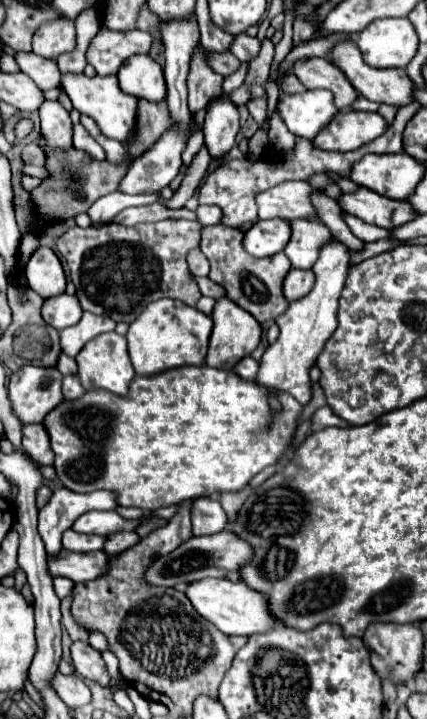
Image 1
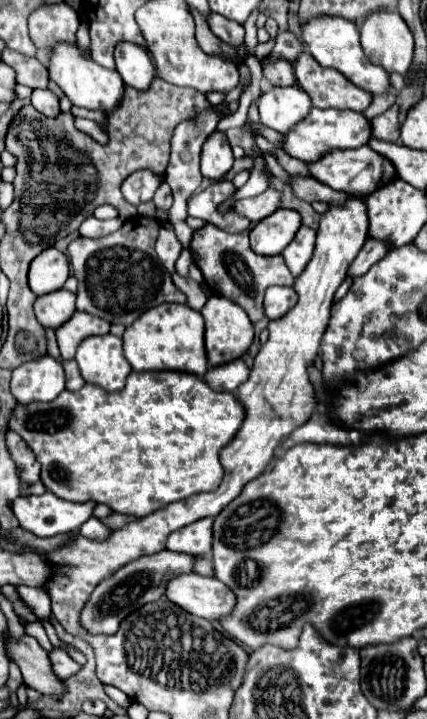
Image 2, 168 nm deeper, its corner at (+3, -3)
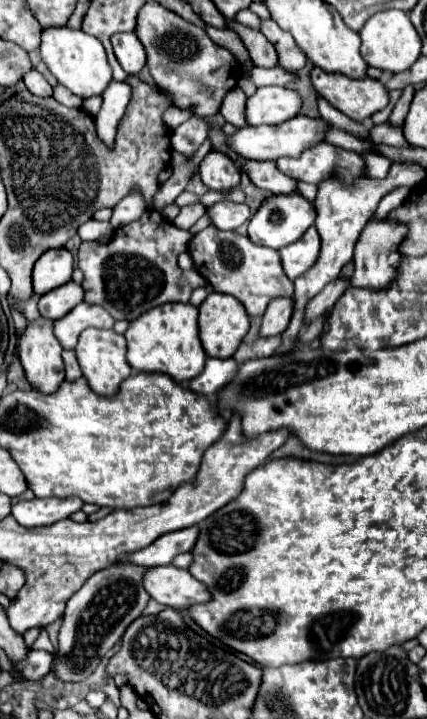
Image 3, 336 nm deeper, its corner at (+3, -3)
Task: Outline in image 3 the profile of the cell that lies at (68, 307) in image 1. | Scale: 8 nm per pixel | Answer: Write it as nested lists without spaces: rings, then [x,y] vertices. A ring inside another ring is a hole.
[[[68,281],[62,287],[56,287],[52,291],[48,291],[46,295],[40,297],[38,309],[42,317],[48,317],[52,321],[64,317],[66,313],[70,313],[78,303],[82,303],[84,299],[84,291],[78,283]]]

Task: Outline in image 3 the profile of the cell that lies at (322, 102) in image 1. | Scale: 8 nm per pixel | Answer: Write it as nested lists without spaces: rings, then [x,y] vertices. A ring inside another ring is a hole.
[[[258,87],[258,91],[246,99],[248,125],[278,125],[298,115],[302,101],[296,91],[286,87]]]

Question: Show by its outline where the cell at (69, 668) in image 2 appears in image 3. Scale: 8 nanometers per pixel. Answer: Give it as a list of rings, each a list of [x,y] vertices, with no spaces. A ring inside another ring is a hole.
[[[30,649],[30,651],[26,653],[26,659],[14,663],[12,669],[18,671],[22,679],[38,681],[38,679],[42,679],[44,675],[48,675],[48,671],[50,671],[50,667],[52,667],[52,661],[54,661],[54,655],[50,655],[48,651]]]

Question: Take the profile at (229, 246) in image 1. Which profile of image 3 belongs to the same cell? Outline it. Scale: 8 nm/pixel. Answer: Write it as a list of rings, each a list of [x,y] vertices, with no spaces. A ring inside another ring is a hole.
[[[210,225],[190,239],[188,253],[192,255],[196,271],[214,287],[214,291],[236,297],[252,317],[262,315],[272,299],[294,295],[292,281],[282,271],[278,251],[254,245],[246,235],[236,231],[220,231]]]

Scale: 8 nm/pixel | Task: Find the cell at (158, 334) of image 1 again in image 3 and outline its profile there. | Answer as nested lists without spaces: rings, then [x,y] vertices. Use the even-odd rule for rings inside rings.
[[[166,303],[142,313],[124,333],[128,341],[128,363],[140,373],[164,373],[186,383],[204,369],[206,353],[198,339],[198,309],[190,303]]]

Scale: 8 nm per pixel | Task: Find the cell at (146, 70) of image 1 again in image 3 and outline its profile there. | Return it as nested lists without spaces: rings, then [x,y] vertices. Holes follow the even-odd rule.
[[[134,33],[112,35],[112,47],[118,63],[128,75],[136,75],[146,63],[146,51]]]

